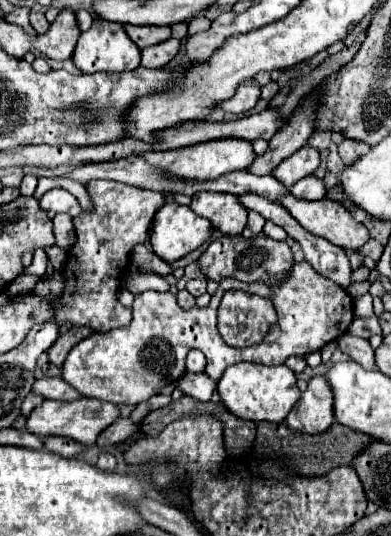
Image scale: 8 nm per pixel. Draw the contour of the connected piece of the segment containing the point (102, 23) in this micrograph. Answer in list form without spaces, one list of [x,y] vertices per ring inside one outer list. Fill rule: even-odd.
[[[95,20],[87,32],[81,32],[81,38],[75,46],[73,62],[85,74],[125,72],[125,70],[133,70],[139,66],[139,56],[141,56],[141,50],[137,46],[133,46],[133,42],[129,42],[121,24],[113,24],[107,20]]]

